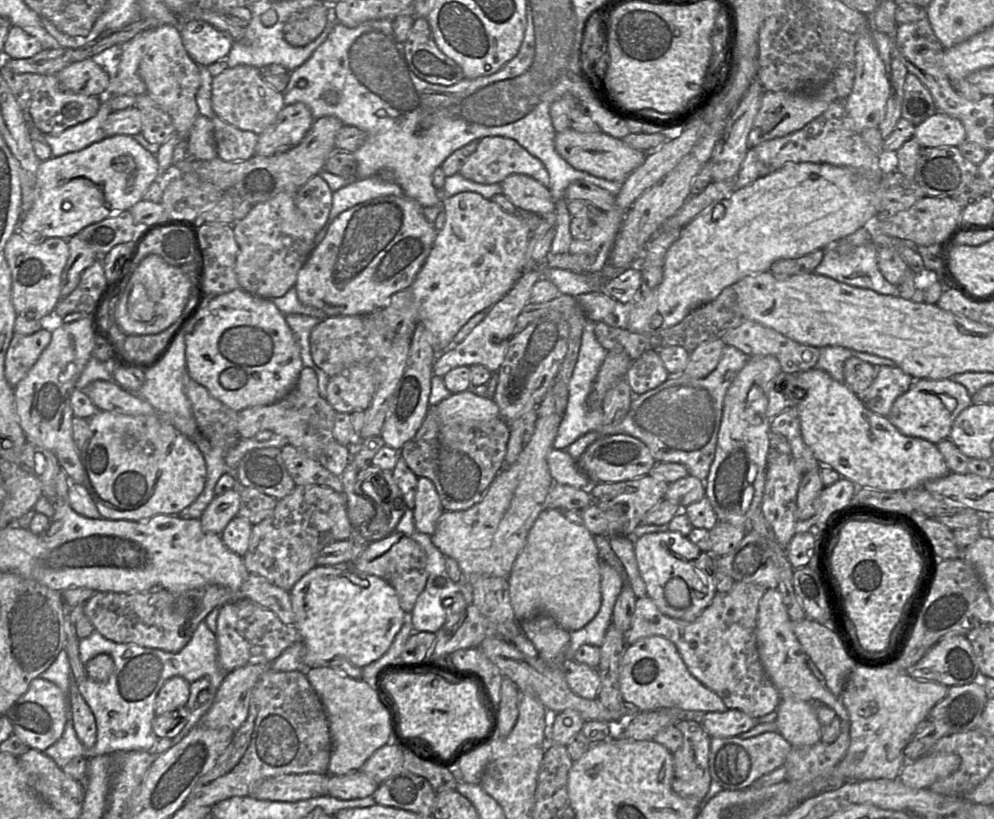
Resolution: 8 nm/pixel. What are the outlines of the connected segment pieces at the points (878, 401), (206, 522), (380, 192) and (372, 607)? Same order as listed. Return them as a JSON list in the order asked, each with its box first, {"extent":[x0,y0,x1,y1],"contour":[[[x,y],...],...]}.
[{"extent":[857,366,914,417],"contour":[[[874,366],[872,384],[857,395],[867,409],[887,417],[895,400],[907,392],[914,379],[895,366]]]},{"extent":[199,488,239,535],"contour":[[[239,488],[215,495],[199,518],[202,528],[220,535],[227,524],[238,515],[239,506]]]},{"extent":[315,177,405,246],"contour":[[[378,177],[358,179],[338,189],[333,192],[329,218],[324,227],[316,233],[315,246],[323,240],[331,223],[342,212],[378,197],[404,195],[405,193],[399,184],[386,182]]]},{"extent":[290,562,407,668],"contour":[[[352,562],[334,566],[316,566],[291,589],[290,599],[295,613],[295,626],[304,644],[303,663],[306,668],[327,666],[335,657],[363,668],[380,659],[401,630],[407,614],[400,606],[395,589],[385,580],[356,569]]]}]

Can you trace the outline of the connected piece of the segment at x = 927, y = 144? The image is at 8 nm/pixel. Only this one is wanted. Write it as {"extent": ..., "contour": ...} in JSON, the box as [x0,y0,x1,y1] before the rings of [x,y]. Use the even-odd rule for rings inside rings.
{"extent":[913,112,967,148],"contour":[[[939,112],[917,125],[913,138],[921,148],[958,147],[967,141],[961,121]]]}

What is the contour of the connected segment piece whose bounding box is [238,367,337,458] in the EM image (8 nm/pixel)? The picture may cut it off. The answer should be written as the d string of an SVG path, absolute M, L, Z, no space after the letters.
M304 367L294 388L279 401L264 406L255 406L238 412L239 439L254 438L256 433L270 430L285 437L291 444L312 458L318 458L322 450L334 439L333 428L337 411L320 396L316 372Z

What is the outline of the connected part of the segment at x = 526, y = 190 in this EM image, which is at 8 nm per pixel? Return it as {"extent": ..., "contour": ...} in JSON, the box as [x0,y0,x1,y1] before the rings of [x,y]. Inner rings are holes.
{"extent":[500,174,556,226],"contour":[[[510,174],[500,182],[502,194],[516,208],[538,214],[555,226],[556,201],[549,189],[533,177],[525,174]]]}

